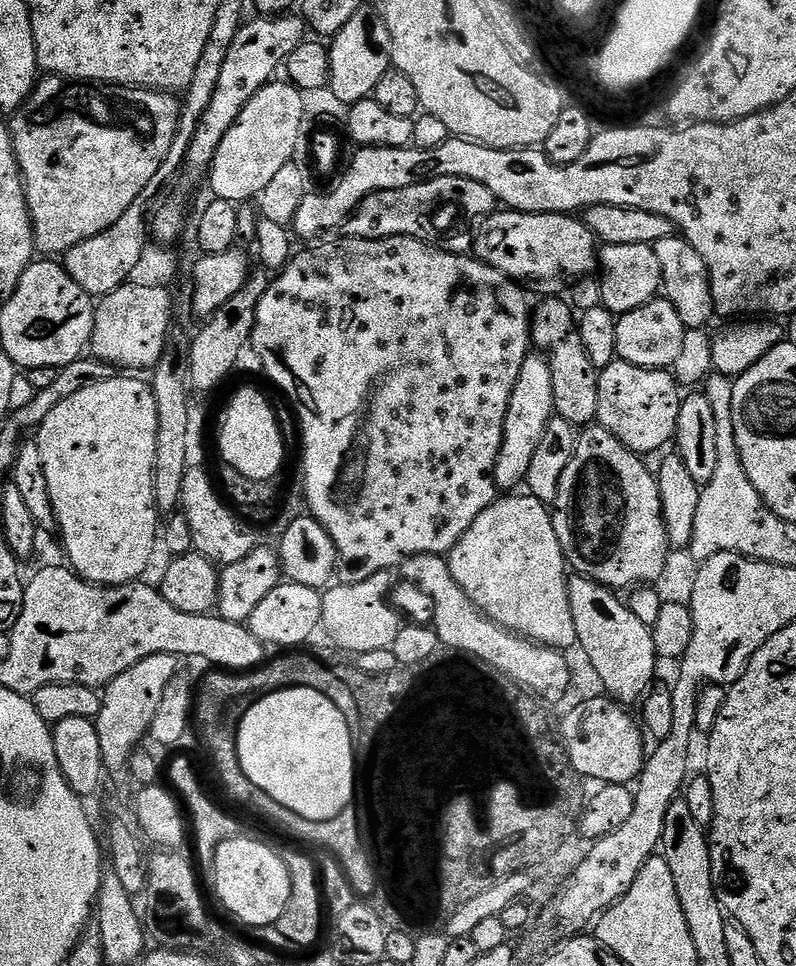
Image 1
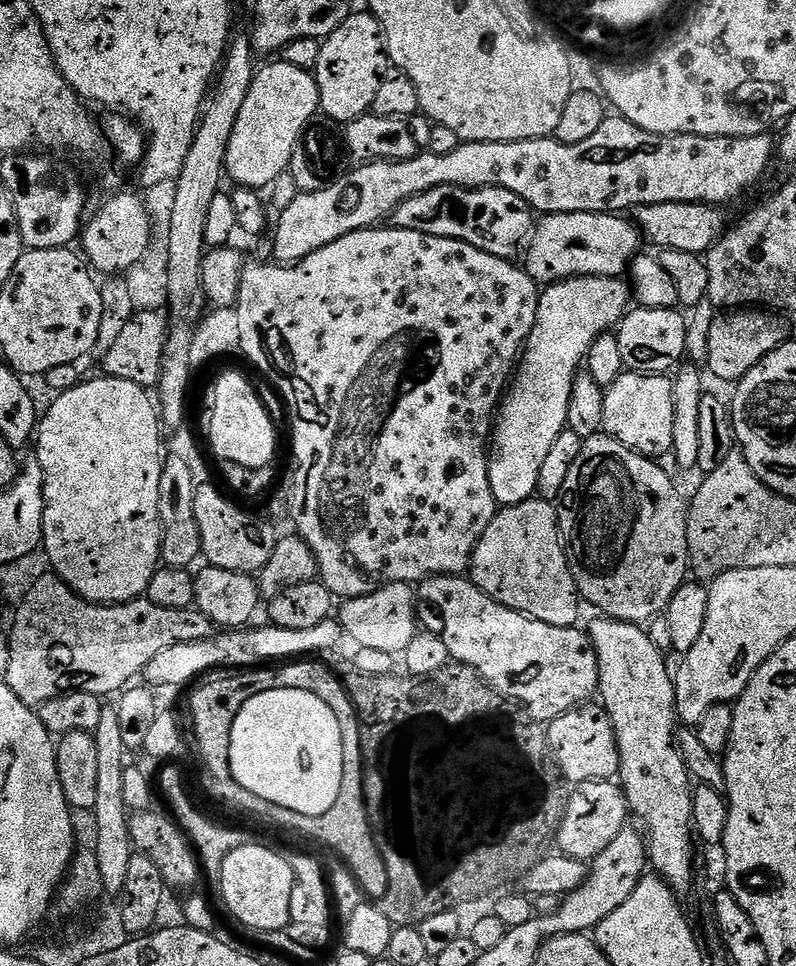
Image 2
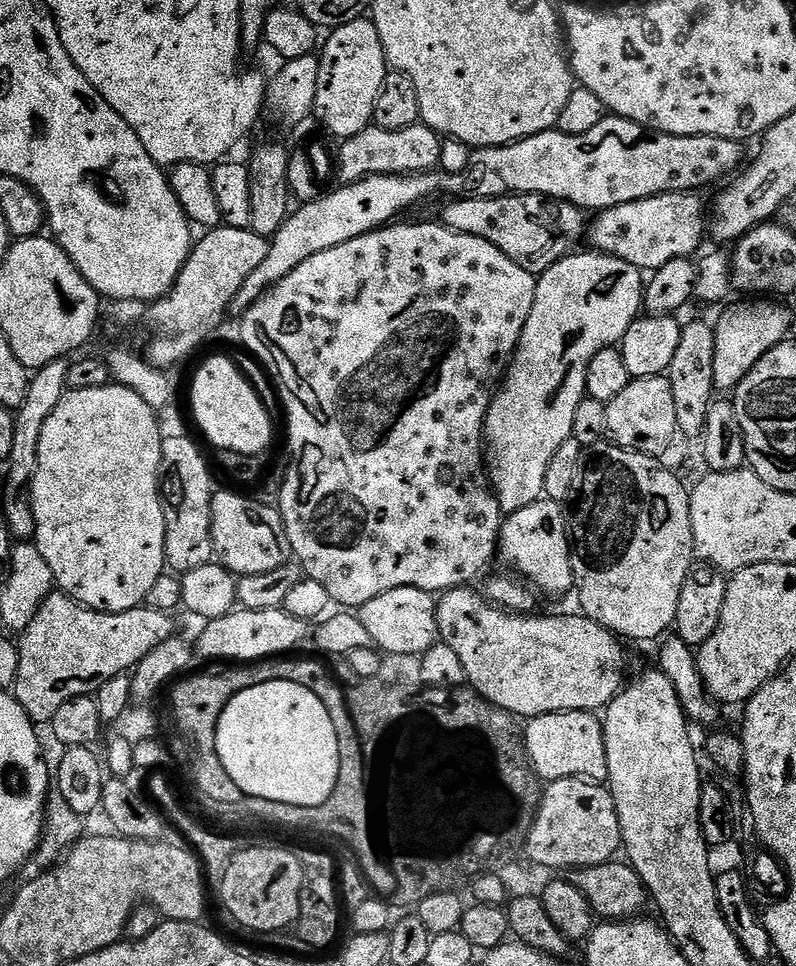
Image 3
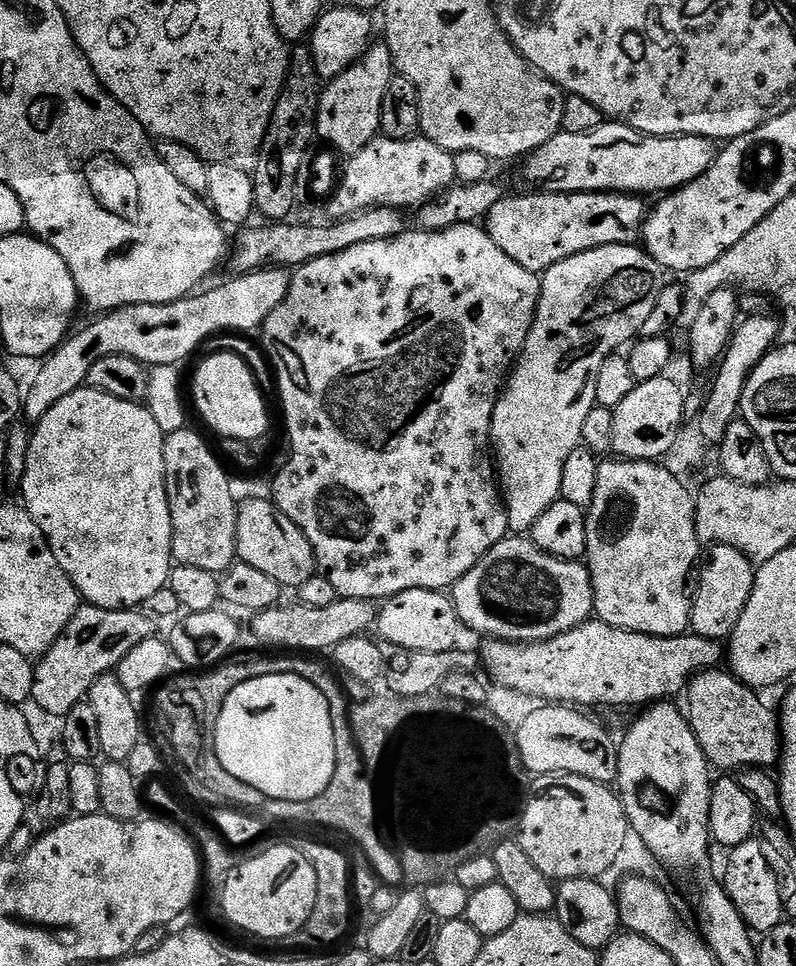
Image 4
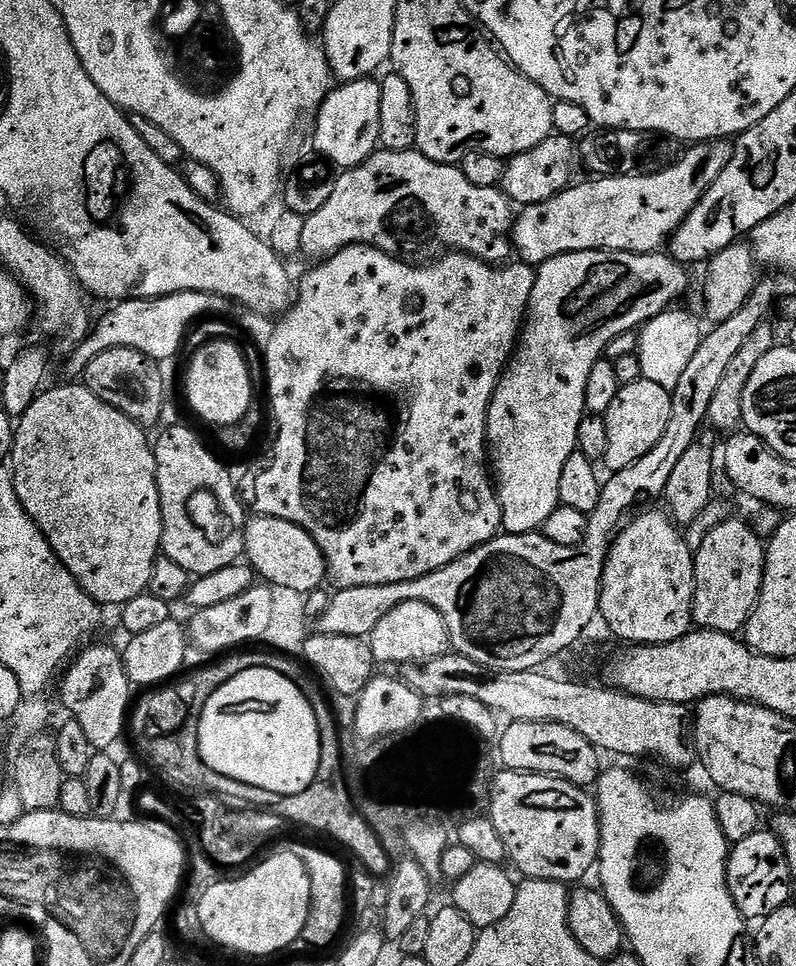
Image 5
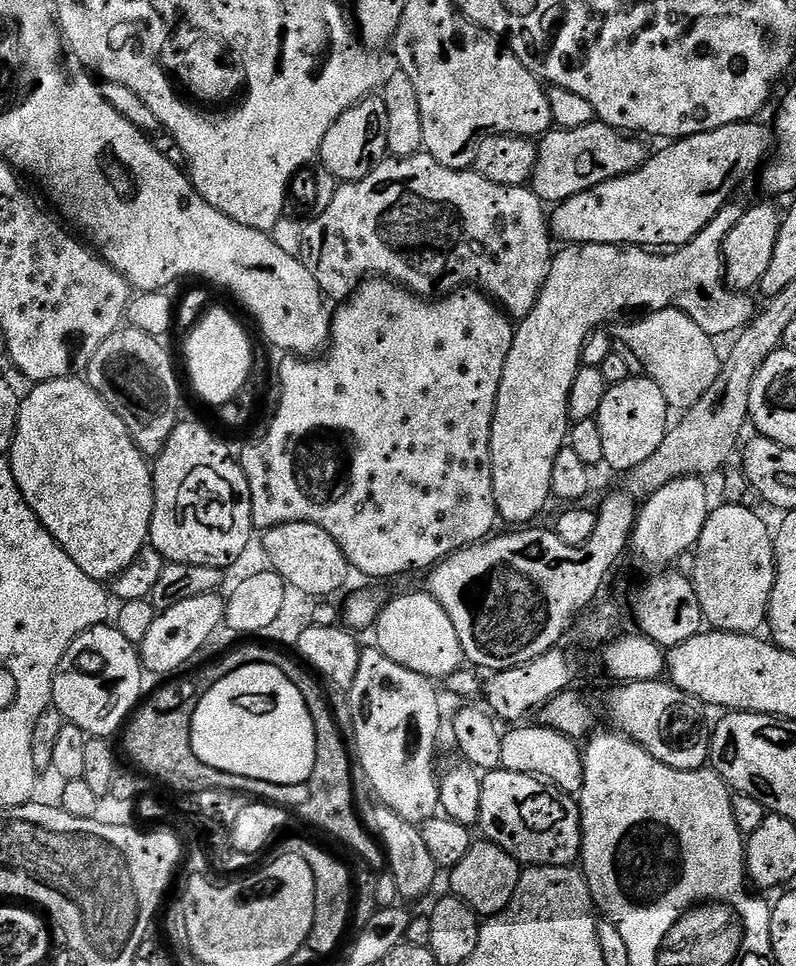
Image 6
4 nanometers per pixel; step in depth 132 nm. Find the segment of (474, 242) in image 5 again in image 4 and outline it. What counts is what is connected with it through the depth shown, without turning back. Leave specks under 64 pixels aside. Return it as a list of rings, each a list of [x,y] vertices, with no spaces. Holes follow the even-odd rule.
[[[377,138],[355,153],[348,165],[343,165],[336,189],[326,201],[329,217],[344,220],[358,212],[373,208],[416,210],[432,197],[440,195],[453,179],[453,153],[445,152],[423,138],[389,140]]]

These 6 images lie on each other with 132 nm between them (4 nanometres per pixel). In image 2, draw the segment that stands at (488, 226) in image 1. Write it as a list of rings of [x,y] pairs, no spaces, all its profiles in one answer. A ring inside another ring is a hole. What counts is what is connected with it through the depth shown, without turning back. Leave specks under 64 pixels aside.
[[[553,212],[537,223],[523,253],[522,267],[528,277],[540,286],[573,280],[575,276],[620,278],[629,271],[632,261],[641,251],[640,244],[640,229],[623,215],[611,212]]]

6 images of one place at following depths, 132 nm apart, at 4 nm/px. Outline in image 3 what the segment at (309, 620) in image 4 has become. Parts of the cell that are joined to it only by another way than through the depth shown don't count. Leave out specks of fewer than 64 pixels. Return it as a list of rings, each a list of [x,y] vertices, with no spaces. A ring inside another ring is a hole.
[[[240,608],[227,612],[222,618],[207,621],[200,632],[200,641],[194,648],[208,660],[228,660],[224,662],[255,662],[279,657],[279,652],[296,648],[304,639],[309,639],[309,621],[299,620],[285,612],[283,608],[274,610],[250,610]]]

